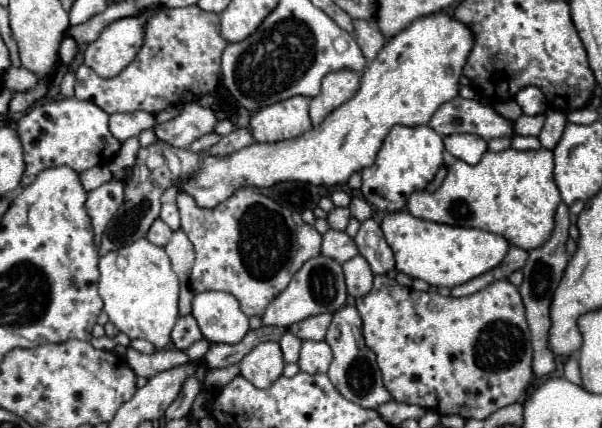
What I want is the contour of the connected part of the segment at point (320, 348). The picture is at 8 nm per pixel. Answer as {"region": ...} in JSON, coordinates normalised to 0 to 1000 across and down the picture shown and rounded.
{"region":[[[505,797],[502,801],[498,843],[495,843],[498,867],[512,876],[542,871],[548,843],[551,843],[551,820],[538,797]]]}

